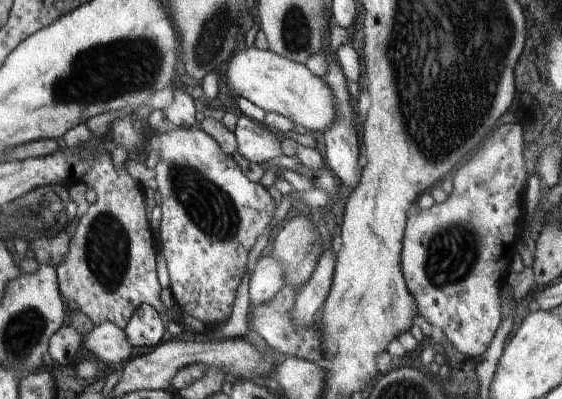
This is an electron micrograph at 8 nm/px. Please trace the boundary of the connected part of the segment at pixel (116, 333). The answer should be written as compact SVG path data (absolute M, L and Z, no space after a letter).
M111 322L94 325L89 334L83 336L83 345L106 364L122 364L132 358L133 346L125 332Z

